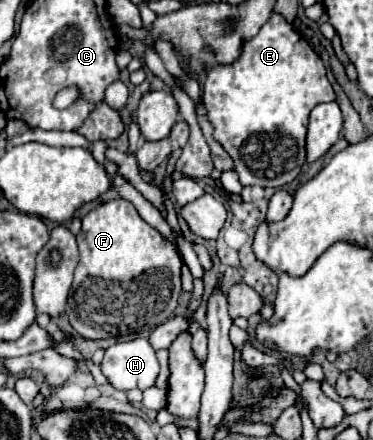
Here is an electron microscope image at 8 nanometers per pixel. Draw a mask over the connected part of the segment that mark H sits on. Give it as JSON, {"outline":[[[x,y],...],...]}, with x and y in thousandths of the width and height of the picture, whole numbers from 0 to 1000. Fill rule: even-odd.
{"outline":[[[391,766],[306,780],[284,793],[273,848],[284,852],[290,870],[316,889],[386,889],[408,880],[424,857],[418,798]]]}

